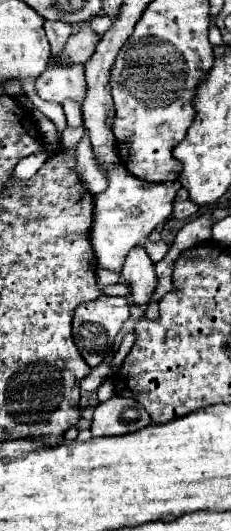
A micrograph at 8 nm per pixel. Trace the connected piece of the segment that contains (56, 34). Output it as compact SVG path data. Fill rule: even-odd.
M45 20L45 32L47 32L47 38L49 38L49 44L51 44L51 54L59 52L67 38L73 34L73 28L65 22L55 22L55 20Z

